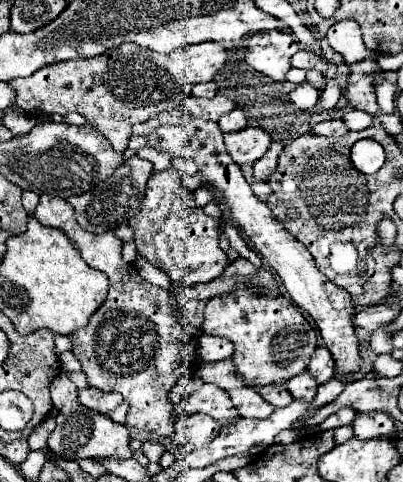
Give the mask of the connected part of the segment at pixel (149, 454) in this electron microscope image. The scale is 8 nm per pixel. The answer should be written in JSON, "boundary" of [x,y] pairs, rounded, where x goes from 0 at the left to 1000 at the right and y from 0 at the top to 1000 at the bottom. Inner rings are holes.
{"boundary":[[[355,915],[355,940],[380,961],[390,961],[409,936],[409,923],[400,923],[395,915]]]}

